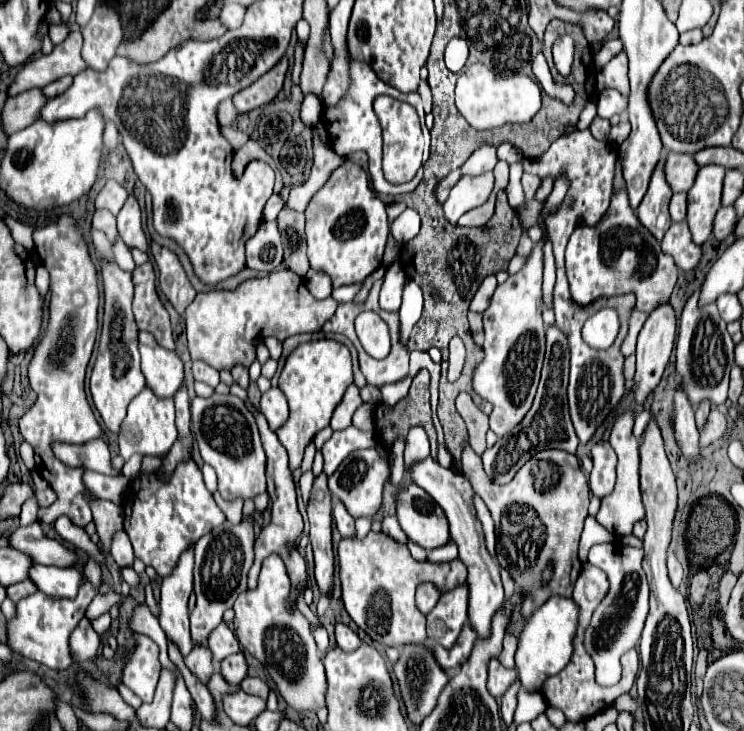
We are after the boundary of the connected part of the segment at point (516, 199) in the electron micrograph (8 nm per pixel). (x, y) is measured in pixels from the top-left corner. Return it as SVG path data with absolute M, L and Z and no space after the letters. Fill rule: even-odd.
M522 160L510 165L509 184L505 189L508 197L509 205L514 209L519 209L524 206L524 192L521 185L523 176Z

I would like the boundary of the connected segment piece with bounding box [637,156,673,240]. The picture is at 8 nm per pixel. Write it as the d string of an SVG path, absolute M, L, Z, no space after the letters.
M663 156L663 164L657 164L649 182L649 190L643 198L643 202L637 208L637 216L641 220L641 224L651 230L651 234L661 240L665 236L665 232L671 226L671 218L667 214L667 202L671 200L671 186L667 186L667 178L665 178L665 156Z

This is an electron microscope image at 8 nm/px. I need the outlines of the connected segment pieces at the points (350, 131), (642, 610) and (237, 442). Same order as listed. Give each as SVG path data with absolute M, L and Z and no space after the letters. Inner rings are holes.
M351 60L351 90L347 94L347 98L343 102L339 102L339 106L335 110L327 110L325 116L323 116L323 122L325 122L325 128L329 132L329 138L331 138L331 144L335 148L335 152L339 156L347 156L347 154L353 154L357 150L365 150L369 154L369 170L371 170L371 182L373 182L373 188L375 192L379 194L399 195L407 192L414 191L420 182L423 180L423 169L420 168L415 178L410 182L393 185L387 184L385 178L383 178L383 172L381 172L381 158L383 158L383 130L379 130L379 118L375 118L375 110L373 110L373 100L375 96L379 94L387 94L387 96L395 96L397 100L401 102L407 102L416 109L421 123L422 132L424 138L427 141L426 149L424 149L423 160L424 162L429 159L430 156L430 130L424 123L425 112L423 109L423 102L421 102L421 96L419 92L399 92L395 90L393 86L387 86L383 80L379 80L379 76L371 70L371 66L363 64L363 62L355 62Z
M621 542L597 544L589 550L589 562L601 568L609 580L609 592L595 608L591 624L585 630L585 650L595 662L595 680L601 686L611 686L621 678L621 656L639 646L643 624L649 610L649 586L641 568L643 548L631 548Z
M213 392L209 398L195 396L191 400L191 432L201 458L215 468L219 478L219 492L225 500L245 500L267 492L265 452L261 448L255 418L241 398L217 392Z

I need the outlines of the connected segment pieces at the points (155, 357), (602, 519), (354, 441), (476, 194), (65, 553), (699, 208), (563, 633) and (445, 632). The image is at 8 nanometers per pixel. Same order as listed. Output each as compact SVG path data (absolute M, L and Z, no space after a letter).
M139 332L141 372L147 378L147 386L157 396L173 396L183 382L183 362L177 354L163 350L153 334Z
M627 410L623 416L619 416L615 420L615 426L611 430L611 446L617 452L619 464L617 464L617 484L611 496L603 498L599 514L597 514L597 522L601 526L605 526L613 536L629 536L633 532L633 526L645 518L645 510L643 510L643 502L641 502L641 492L639 492L639 440L631 434L633 428L633 414L631 410Z
M349 426L345 430L339 430L339 432L333 432L333 436L325 442L323 446L323 458L325 458L325 468L323 472L327 476L331 476L337 466L357 448L371 448L375 446L377 440L375 440L375 434L373 432L361 432L357 430L355 426Z
M485 172L481 176L463 176L451 190L447 202L443 204L445 210L445 218L447 222L457 224L457 220L473 210L475 206L481 206L483 202L487 202L487 198L491 196L491 190L495 186L495 176L493 172Z
M33 522L25 528L17 528L13 532L13 536L9 538L9 544L13 548L29 554L31 560L37 564L67 568L67 566L75 566L75 562L77 562L77 554L71 548L67 548L65 544L61 544L59 540L47 538L43 534L39 522Z
M703 166L703 170L699 170L695 178L695 186L687 192L687 224L697 244L705 244L711 238L713 220L717 210L721 208L723 178L723 166Z
M553 596L539 610L533 612L529 622L523 626L515 656L519 682L527 692L539 692L539 686L543 686L543 682L549 676L555 676L567 666L573 654L571 642L575 636L575 628L577 628L577 606L569 598Z
M467 586L443 594L437 606L427 614L427 638L451 648L467 622Z

